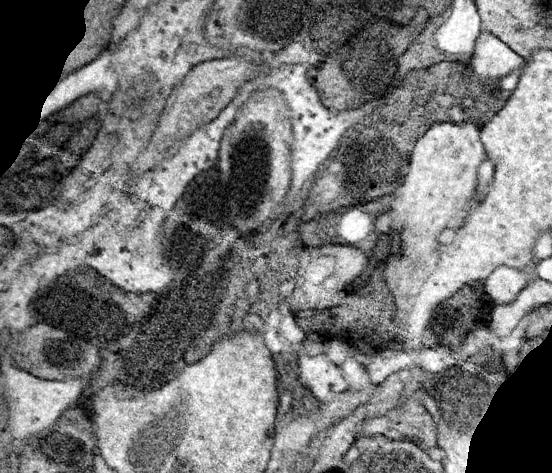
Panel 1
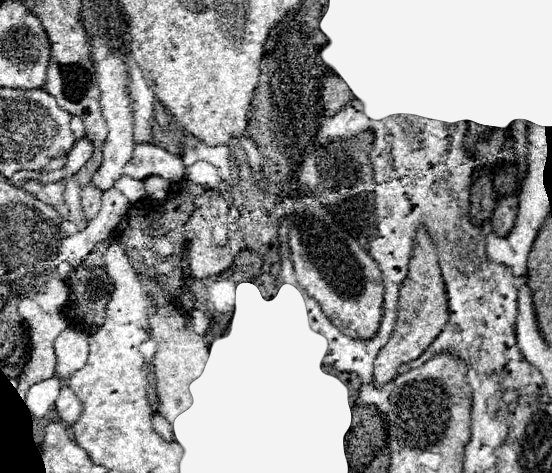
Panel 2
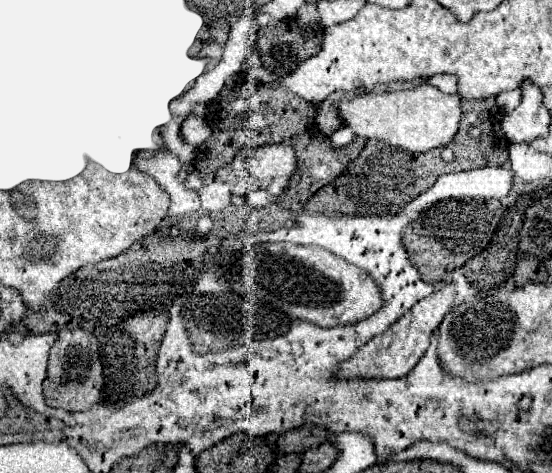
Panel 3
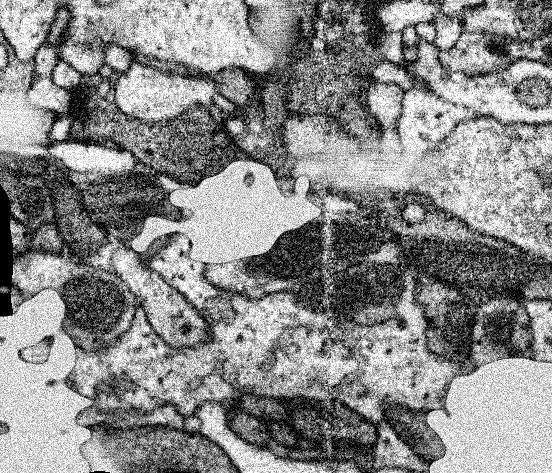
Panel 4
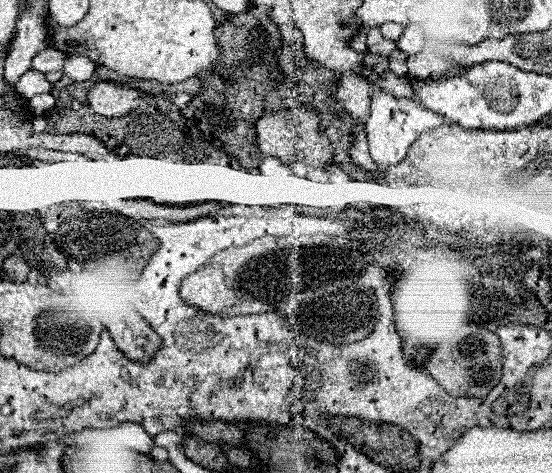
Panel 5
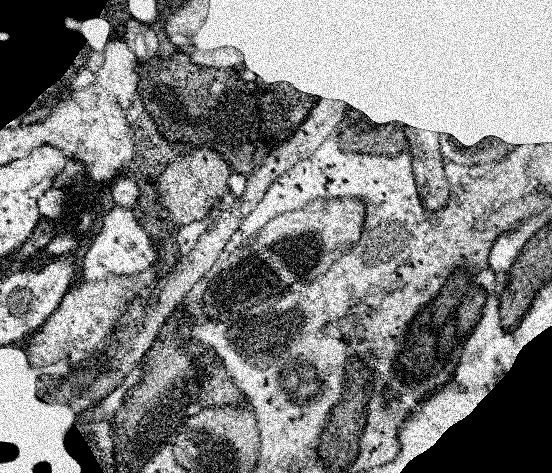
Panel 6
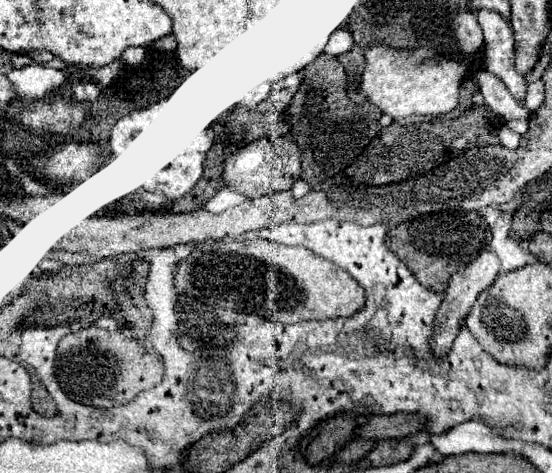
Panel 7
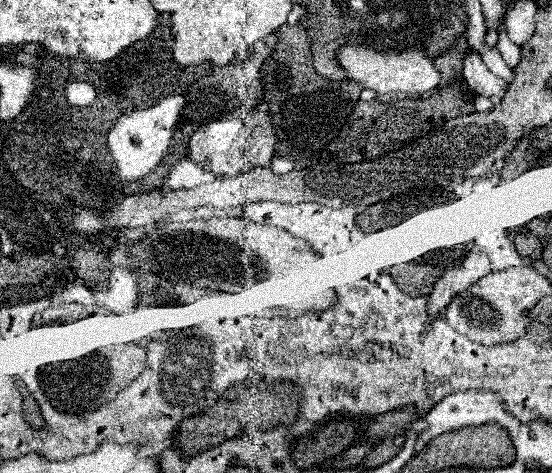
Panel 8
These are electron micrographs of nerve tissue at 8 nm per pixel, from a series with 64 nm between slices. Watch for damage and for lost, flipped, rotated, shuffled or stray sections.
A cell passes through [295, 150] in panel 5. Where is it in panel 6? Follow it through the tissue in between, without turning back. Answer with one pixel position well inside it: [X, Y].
[188, 189]

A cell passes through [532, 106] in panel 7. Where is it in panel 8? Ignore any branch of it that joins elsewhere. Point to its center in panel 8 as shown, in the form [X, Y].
[510, 53]

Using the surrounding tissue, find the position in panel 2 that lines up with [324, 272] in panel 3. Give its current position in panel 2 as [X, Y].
[322, 276]

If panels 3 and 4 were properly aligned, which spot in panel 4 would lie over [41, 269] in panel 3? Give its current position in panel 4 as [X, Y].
[534, 239]

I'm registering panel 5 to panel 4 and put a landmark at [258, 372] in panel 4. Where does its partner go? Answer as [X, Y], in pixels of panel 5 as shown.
[226, 403]

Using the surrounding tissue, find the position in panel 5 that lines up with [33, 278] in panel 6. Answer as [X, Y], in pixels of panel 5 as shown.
[477, 85]

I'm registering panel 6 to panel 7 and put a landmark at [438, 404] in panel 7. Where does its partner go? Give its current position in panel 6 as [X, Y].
[469, 230]

